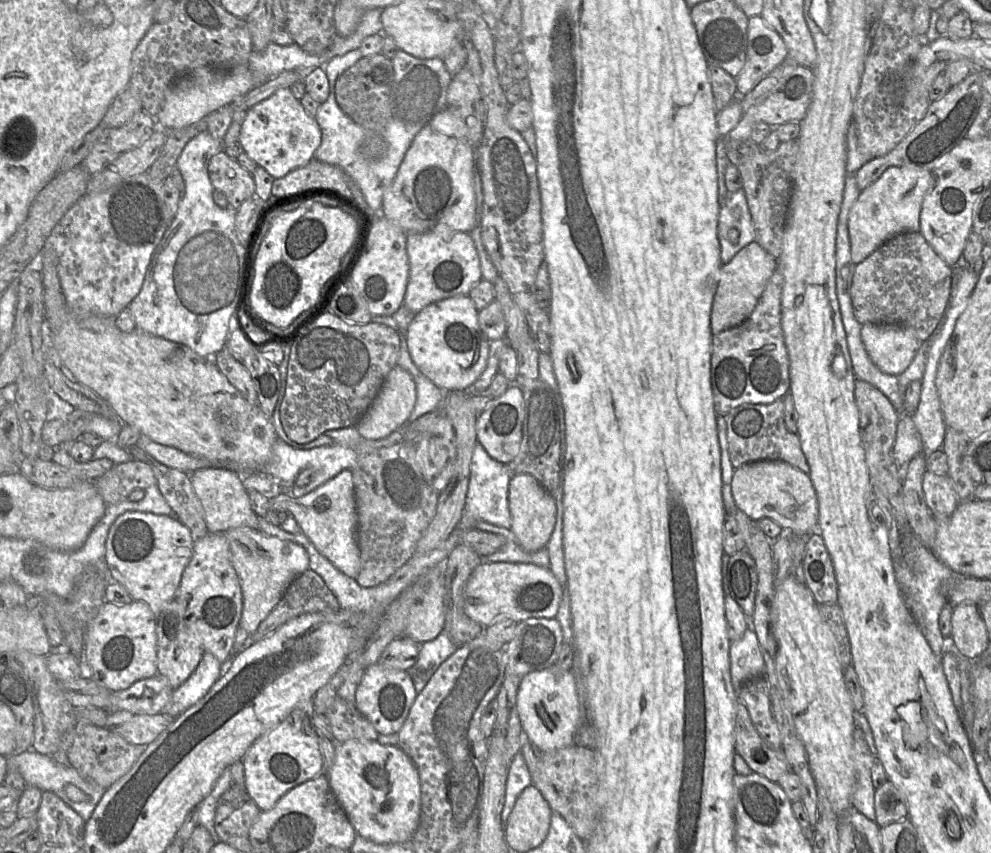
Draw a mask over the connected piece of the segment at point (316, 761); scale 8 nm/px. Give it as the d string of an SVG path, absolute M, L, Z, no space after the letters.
M311 698L260 736L242 756L245 774L244 789L261 811L272 809L292 788L325 773L319 738L312 727L314 714Z

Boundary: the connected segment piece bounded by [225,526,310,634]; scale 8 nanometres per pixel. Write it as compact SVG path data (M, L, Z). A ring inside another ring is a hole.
M237 527L226 531L225 535L229 542L232 563L241 583L243 608L240 625L252 634L280 601L291 581L310 569L309 557L303 546L266 535L260 529Z

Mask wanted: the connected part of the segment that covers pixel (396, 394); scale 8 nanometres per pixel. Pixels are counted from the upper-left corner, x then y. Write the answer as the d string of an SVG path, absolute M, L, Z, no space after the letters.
M400 365L388 373L374 401L356 424L362 439L378 440L387 437L407 421L416 401L416 386L412 376Z

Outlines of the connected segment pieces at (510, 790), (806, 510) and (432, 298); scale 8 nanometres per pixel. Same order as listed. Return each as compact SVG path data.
M518 752L512 759L506 780L505 802L502 810L502 824L505 826L519 795L523 790L533 785L532 776L527 767L522 752Z
M758 461L735 469L731 485L735 503L751 519L764 518L776 522L785 532L793 535L809 535L818 532L818 498L809 475L782 461Z
M437 225L425 233L407 234L409 279L404 305L414 314L427 305L459 295L468 295L482 278L480 259L475 244L467 232Z

